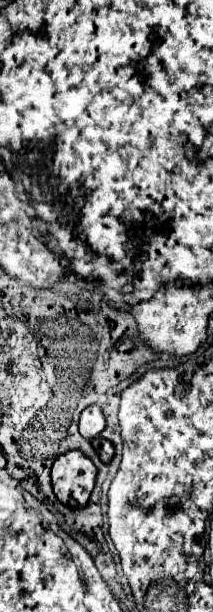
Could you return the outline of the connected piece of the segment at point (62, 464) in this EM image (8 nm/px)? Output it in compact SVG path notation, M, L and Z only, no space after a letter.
M77 449L67 451L59 455L53 463L51 471L53 493L65 505L77 503L79 507L85 507L95 487L95 477L97 469L89 457L85 457Z

